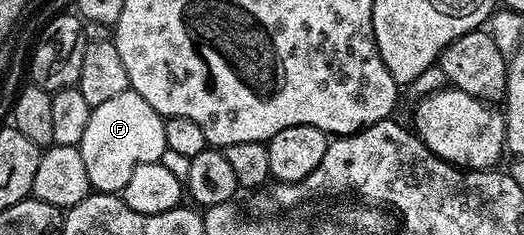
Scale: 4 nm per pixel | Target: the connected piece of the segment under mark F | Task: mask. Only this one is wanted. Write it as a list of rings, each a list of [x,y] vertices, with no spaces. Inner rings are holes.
[[[131,90],[93,108],[78,146],[82,162],[86,162],[89,185],[100,194],[120,194],[138,166],[160,163],[166,149],[164,122],[165,117],[159,116],[146,98]]]

